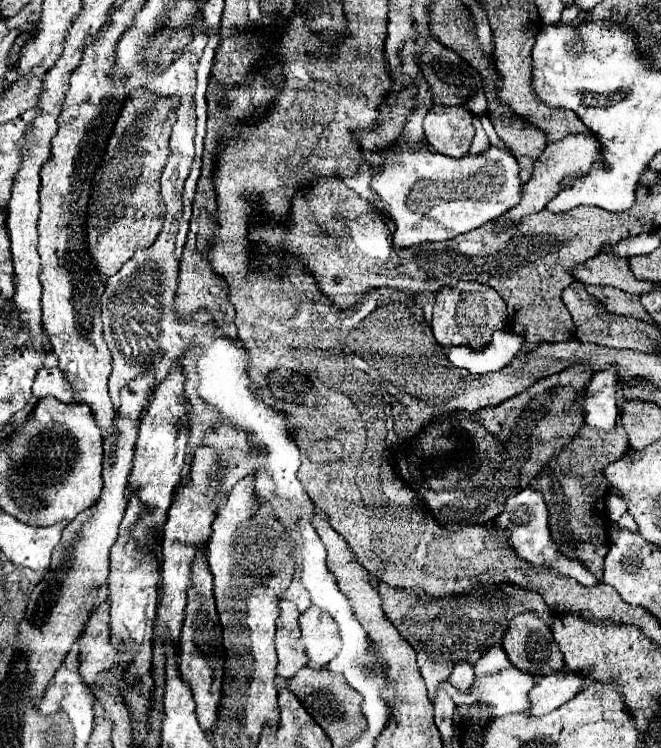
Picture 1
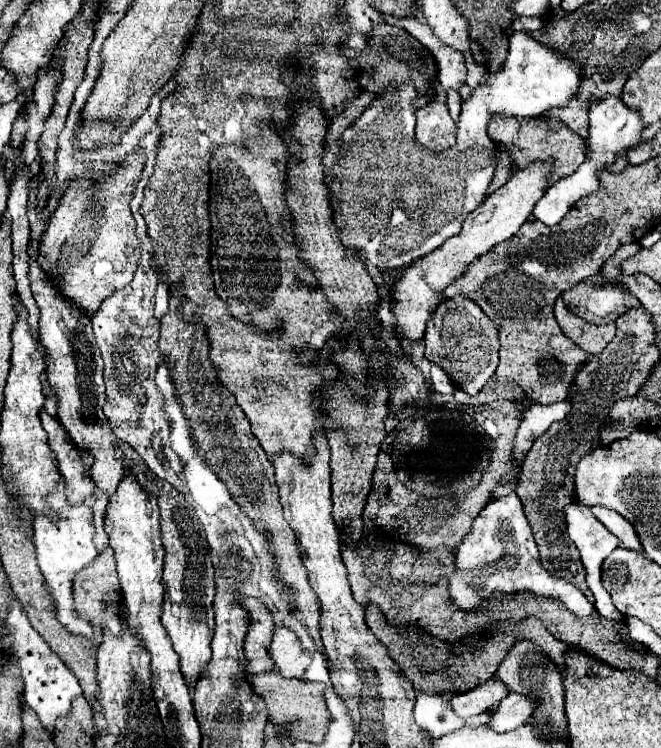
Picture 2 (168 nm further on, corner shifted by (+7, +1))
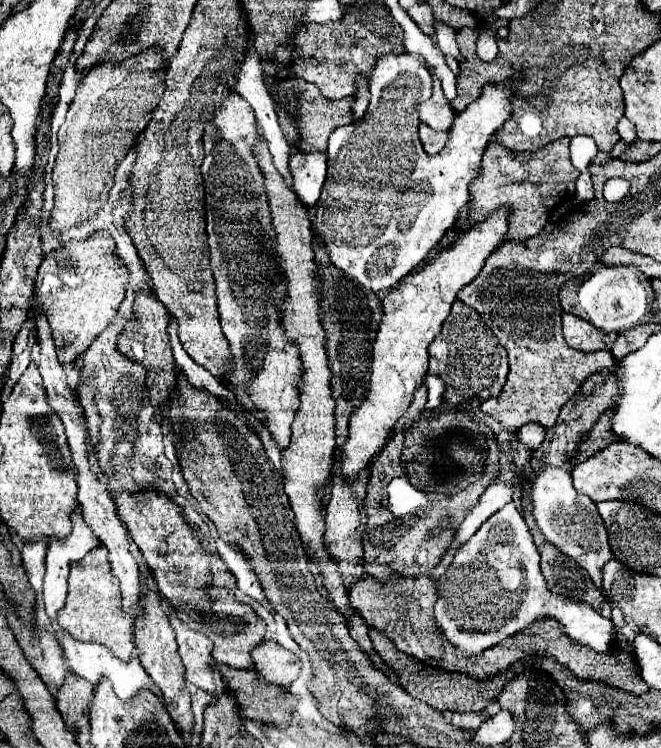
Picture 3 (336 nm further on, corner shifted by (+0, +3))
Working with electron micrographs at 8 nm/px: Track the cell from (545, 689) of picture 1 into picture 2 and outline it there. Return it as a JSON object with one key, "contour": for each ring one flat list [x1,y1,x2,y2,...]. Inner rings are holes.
{"contour":[[508,694,500,702,496,716,492,712,488,726,496,732,510,732,510,730,526,724,532,718,534,708,536,708,536,704,530,698,524,698,522,694]]}

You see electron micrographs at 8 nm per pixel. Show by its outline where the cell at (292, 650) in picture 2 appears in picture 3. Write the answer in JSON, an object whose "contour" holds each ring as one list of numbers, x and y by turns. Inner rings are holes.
{"contour":[[261,642,257,648,253,648,251,658,261,680,271,684,289,686,301,672,301,660,277,642]]}

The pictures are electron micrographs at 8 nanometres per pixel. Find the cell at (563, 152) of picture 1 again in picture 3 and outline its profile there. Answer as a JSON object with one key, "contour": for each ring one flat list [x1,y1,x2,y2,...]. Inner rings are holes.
{"contour":[[511,206,495,208,485,220,467,228,449,248,439,250,431,260,421,268,405,276,395,288,387,290,383,296,383,320,379,324,377,340,373,344,373,372,371,388,367,400,351,414,349,420,349,438,341,454,341,472,349,482,355,480,357,472,385,446,395,422,409,406,413,392,423,382,427,374,427,346,441,332,441,324,449,316,451,304,457,298,457,292,473,282,481,272,485,260,493,250,497,250,505,236,511,216]]}

